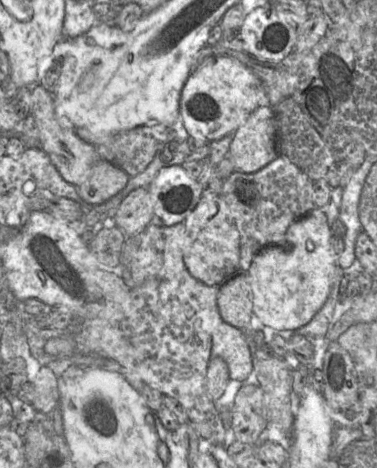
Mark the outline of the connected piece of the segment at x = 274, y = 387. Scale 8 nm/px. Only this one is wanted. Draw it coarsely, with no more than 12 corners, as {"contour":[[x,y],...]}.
{"contour":[[257,358],[214,402],[234,439],[289,448],[295,359]]}

